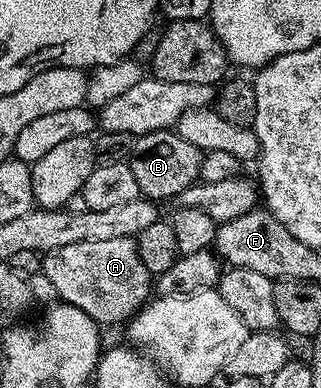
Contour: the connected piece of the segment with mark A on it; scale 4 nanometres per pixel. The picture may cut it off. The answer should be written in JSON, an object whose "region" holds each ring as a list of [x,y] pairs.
{"region":[[[114,237],[111,241],[62,245],[43,256],[42,273],[63,302],[82,309],[82,313],[101,325],[131,320],[149,302],[148,290],[151,292],[154,287],[153,276],[142,265],[142,257],[138,257],[135,238]]]}

